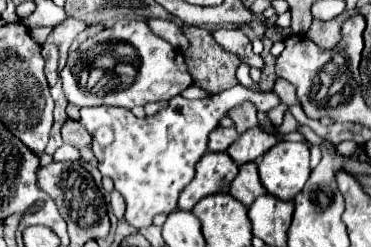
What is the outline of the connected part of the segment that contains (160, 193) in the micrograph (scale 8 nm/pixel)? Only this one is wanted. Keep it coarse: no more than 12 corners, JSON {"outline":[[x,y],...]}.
{"outline":[[236,84],[154,118],[80,110],[98,170],[138,230],[176,210],[230,108],[282,104]]}

